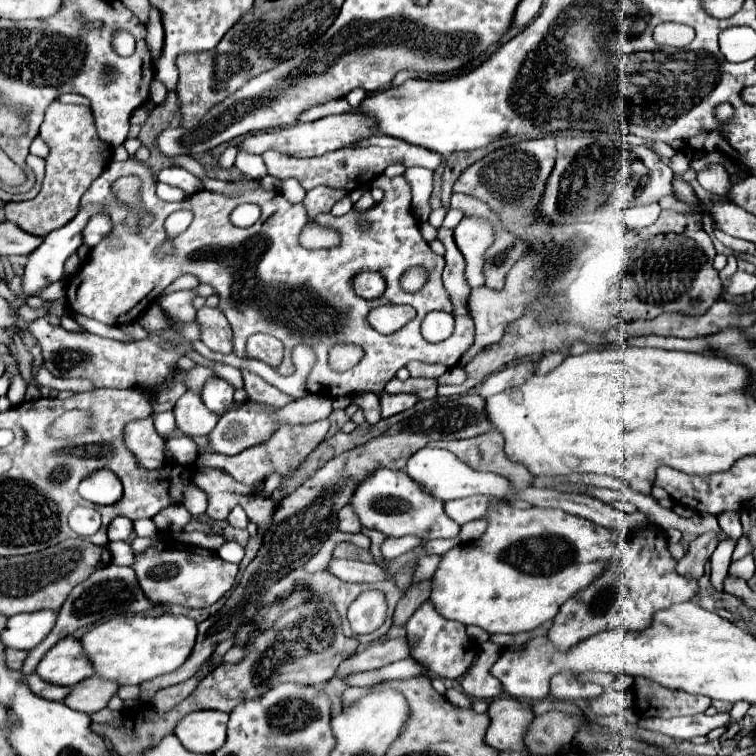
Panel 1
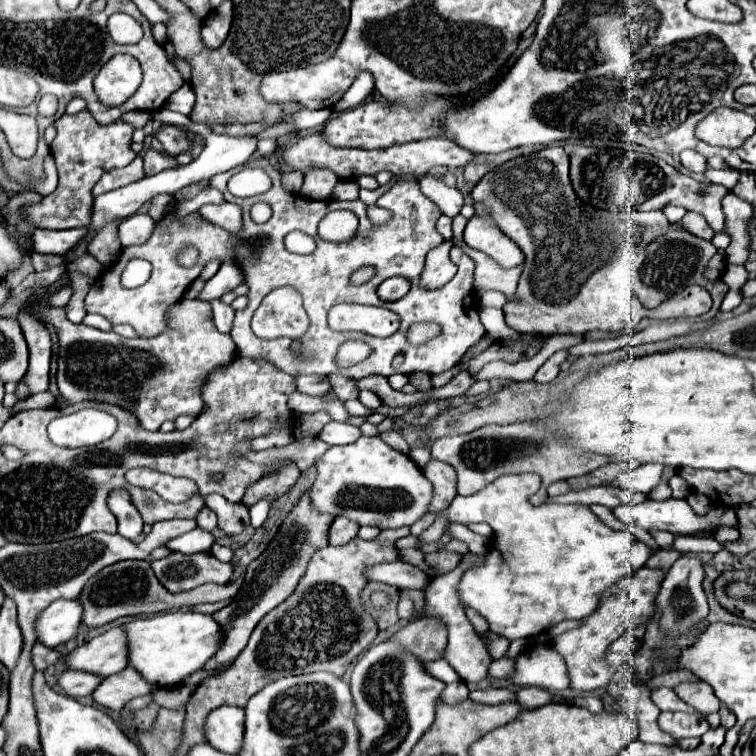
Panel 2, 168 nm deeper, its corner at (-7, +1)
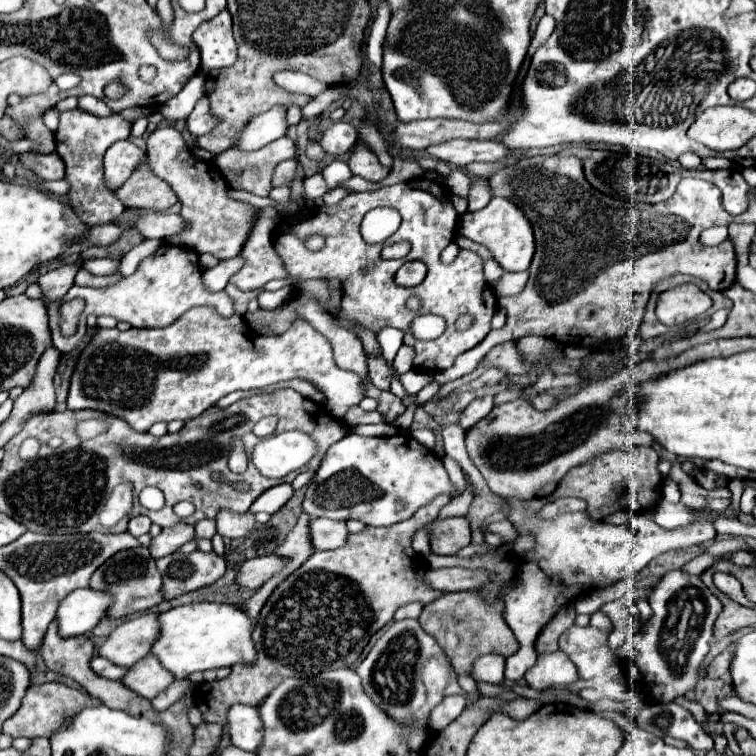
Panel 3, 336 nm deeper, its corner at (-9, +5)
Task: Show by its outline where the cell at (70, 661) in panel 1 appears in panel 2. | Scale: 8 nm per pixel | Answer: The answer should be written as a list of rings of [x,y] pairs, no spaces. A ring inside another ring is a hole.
[[[124,626],[110,628],[108,632],[92,638],[66,656],[66,664],[72,670],[84,670],[112,676],[128,666],[128,638]]]

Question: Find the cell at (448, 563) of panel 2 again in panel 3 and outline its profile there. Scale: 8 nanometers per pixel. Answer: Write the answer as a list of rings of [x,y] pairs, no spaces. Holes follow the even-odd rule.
[[[448,518],[432,524],[430,536],[432,552],[440,556],[454,556],[460,548],[470,544],[470,524],[464,518]]]

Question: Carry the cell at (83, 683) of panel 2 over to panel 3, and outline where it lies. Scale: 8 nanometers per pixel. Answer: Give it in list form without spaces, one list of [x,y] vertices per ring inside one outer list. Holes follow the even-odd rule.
[[[94,656],[92,662],[90,662],[90,668],[94,674],[102,676],[102,678],[108,678],[108,680],[120,680],[122,674],[126,674],[128,668],[120,668],[120,666],[114,666],[112,662],[108,662],[106,658],[100,658],[100,656]]]

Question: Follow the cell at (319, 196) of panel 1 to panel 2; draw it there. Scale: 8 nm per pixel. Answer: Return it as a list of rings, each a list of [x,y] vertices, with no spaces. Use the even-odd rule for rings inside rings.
[[[312,168],[304,176],[304,186],[302,186],[302,196],[304,198],[314,198],[314,200],[326,200],[332,194],[332,188],[336,186],[338,178],[332,174],[328,168]]]

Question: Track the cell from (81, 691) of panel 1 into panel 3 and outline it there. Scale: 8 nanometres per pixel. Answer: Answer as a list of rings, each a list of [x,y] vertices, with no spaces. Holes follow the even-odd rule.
[[[146,656],[126,672],[122,684],[142,698],[154,698],[172,680],[174,676],[168,670],[164,670],[154,656]]]

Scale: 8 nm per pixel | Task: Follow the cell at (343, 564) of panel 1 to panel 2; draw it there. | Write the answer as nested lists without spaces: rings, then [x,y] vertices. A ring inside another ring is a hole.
[[[402,560],[398,562],[390,562],[390,564],[378,564],[368,568],[366,578],[376,580],[376,582],[384,582],[390,586],[396,586],[400,590],[404,588],[416,588],[416,590],[426,590],[428,584],[432,582],[432,578],[428,574],[424,574],[420,568],[406,564]]]

